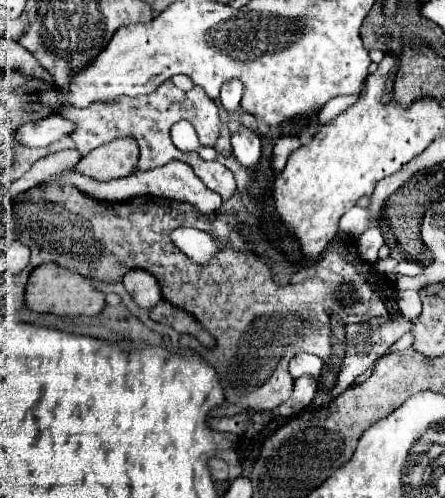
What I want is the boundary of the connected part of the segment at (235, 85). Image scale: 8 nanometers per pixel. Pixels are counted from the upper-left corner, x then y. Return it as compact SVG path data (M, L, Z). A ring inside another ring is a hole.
M228 81L228 83L224 83L224 85L222 85L222 93L220 93L220 97L224 97L224 99L222 99L222 105L224 105L226 109L234 111L234 109L240 105L242 93L244 93L242 81Z

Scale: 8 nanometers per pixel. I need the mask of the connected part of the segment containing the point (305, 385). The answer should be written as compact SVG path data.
M306 375L306 377L298 377L294 379L294 393L292 397L282 403L278 409L274 409L274 415L284 415L284 417L292 417L296 413L300 413L304 407L308 407L308 403L312 401L316 393L316 379Z

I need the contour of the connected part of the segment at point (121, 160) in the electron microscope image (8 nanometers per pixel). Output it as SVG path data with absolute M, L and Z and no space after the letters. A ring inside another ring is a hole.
M130 139L106 143L76 163L76 171L96 181L112 181L128 177L138 163L138 145Z

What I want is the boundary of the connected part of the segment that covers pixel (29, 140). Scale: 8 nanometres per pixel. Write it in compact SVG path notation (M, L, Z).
M54 115L50 119L24 125L18 131L18 141L28 147L48 147L50 143L62 139L64 135L70 135L76 129L76 123L70 119L64 119L62 115Z

